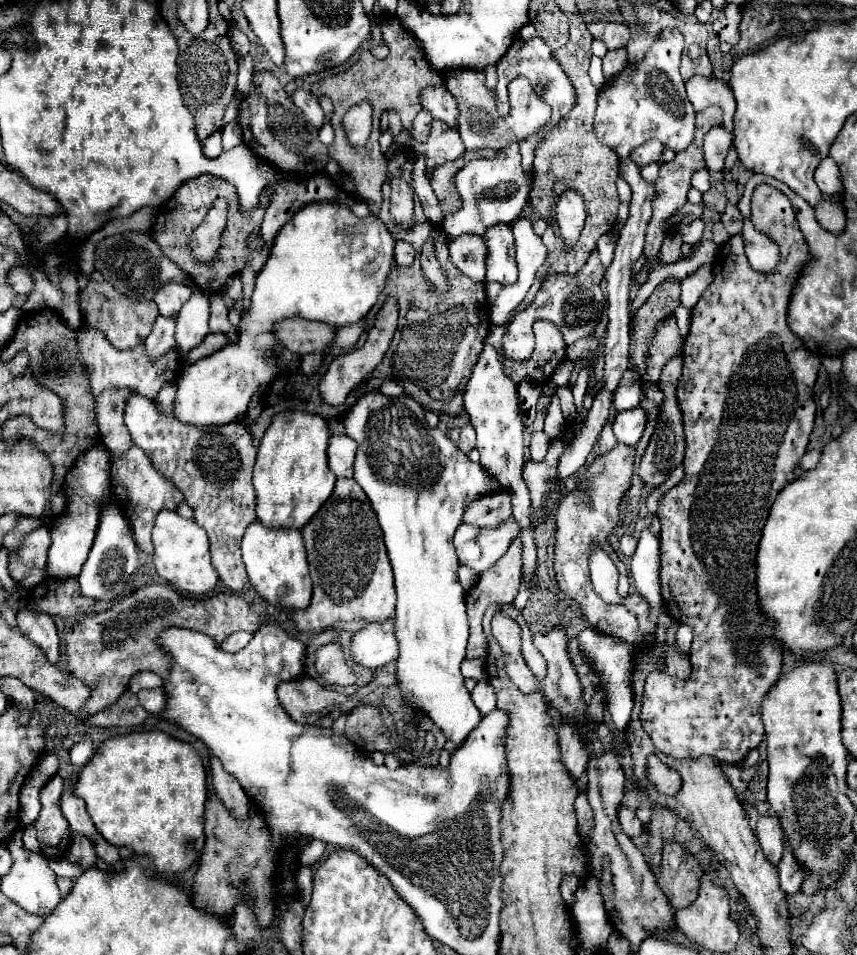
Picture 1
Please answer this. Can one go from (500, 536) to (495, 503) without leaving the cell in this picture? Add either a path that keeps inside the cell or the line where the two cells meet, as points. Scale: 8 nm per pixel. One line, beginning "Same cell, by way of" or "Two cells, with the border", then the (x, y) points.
Two cells, with the border (463, 523), (474, 525), (478, 528), (495, 528), (500, 527), (503, 523), (509, 522), (509, 519), (513, 518)

